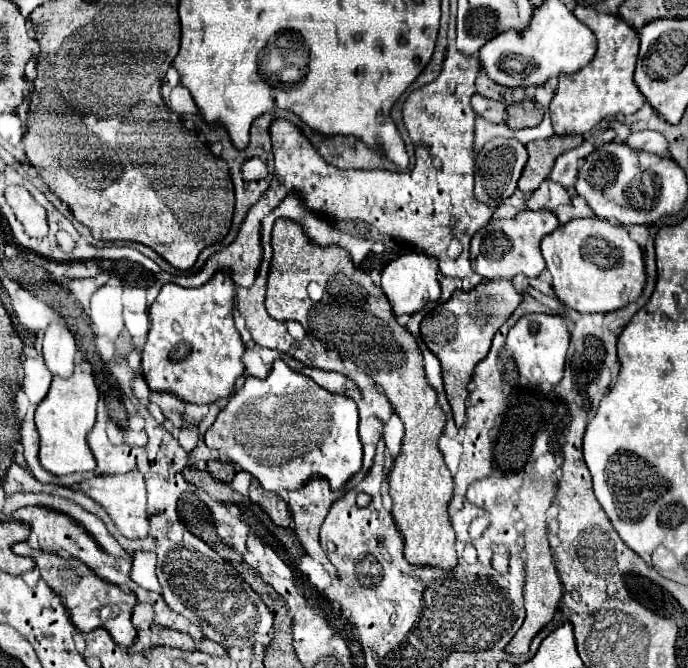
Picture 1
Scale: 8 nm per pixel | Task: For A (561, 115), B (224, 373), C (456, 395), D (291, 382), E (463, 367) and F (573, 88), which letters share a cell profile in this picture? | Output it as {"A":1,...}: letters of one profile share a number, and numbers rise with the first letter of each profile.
{"A":1,"B":2,"C":3,"D":4,"E":3,"F":1}

